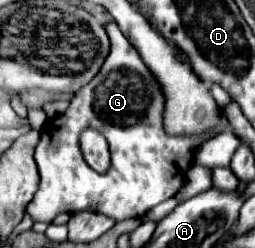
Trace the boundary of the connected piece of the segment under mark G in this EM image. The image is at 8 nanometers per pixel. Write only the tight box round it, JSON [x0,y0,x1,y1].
[26,22,228,224]

